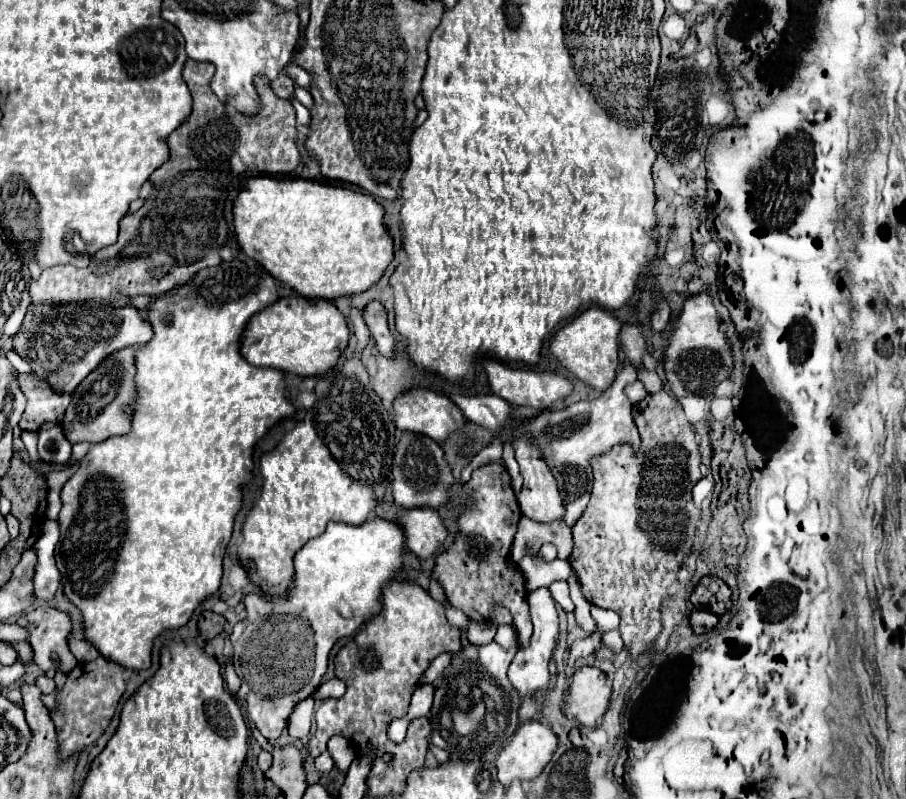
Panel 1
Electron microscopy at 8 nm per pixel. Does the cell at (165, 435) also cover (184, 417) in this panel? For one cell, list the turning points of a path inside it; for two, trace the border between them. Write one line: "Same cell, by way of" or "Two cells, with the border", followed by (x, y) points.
Same cell, by way of (172, 436)

